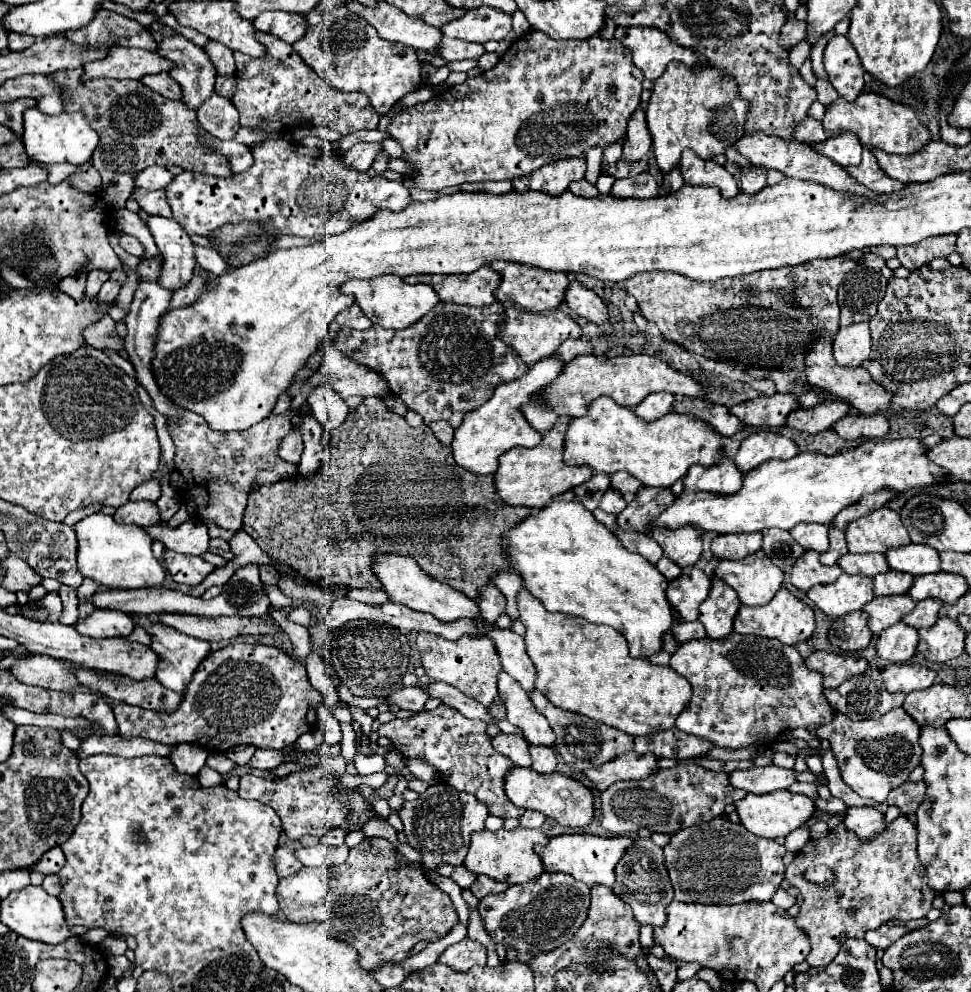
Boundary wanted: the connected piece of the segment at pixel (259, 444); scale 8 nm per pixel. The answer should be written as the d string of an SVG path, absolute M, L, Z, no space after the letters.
M183 411L179 425L169 425L169 435L175 443L175 469L185 477L187 497L197 503L197 519L213 519L223 529L241 529L243 511L249 489L255 481L275 483L297 473L297 467L277 457L277 447L293 429L289 411L283 415L269 415L255 427L239 433L211 431L201 415Z

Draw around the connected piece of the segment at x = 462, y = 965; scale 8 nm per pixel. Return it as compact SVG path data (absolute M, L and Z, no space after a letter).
M465 937L463 941L447 947L447 951L443 951L443 955L439 957L439 963L445 963L455 971L469 971L473 965L487 963L487 951L481 943Z

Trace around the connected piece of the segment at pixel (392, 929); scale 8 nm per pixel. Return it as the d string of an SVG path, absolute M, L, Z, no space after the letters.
M367 837L363 843L349 851L345 863L327 869L309 869L303 867L299 873L285 877L277 885L277 901L283 913L297 923L307 921L325 921L331 935L351 943L359 953L359 963L367 971L385 961L403 961L409 955L411 947L419 941L437 941L445 937L453 925L459 921L457 911L447 893L433 885L425 873L419 869L419 863L403 865L393 855L393 845L381 837Z

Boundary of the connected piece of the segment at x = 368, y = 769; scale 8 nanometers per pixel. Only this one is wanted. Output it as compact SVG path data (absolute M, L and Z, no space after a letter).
M357 739L355 740L357 752L354 757L354 764L358 773L362 776L367 773L376 773L385 771L386 762L383 756L375 754L373 756L366 756L359 751Z

